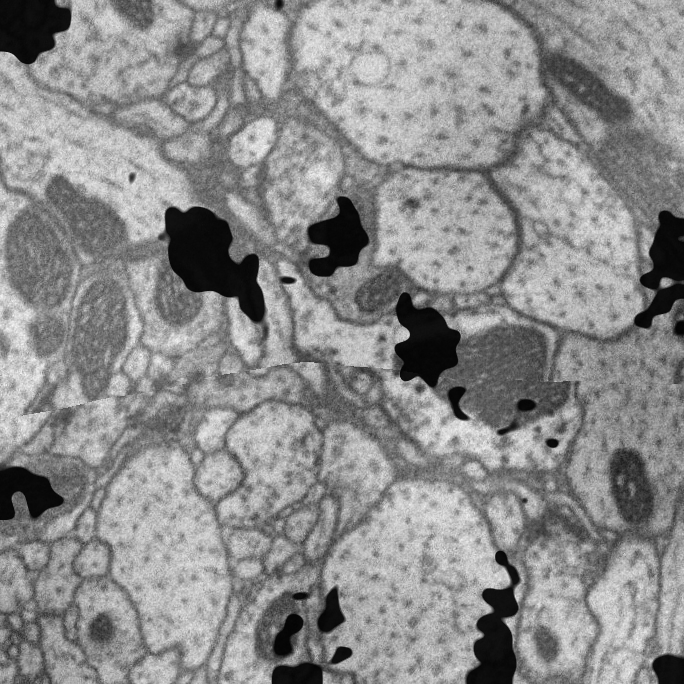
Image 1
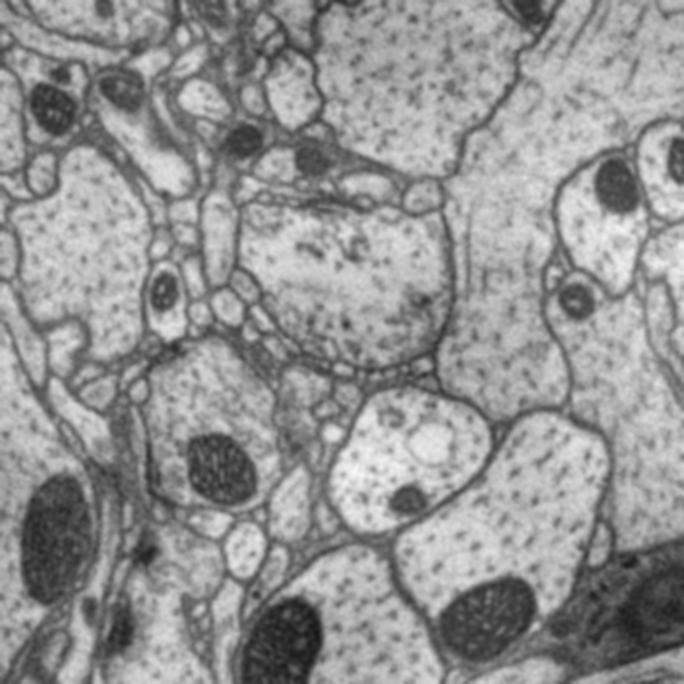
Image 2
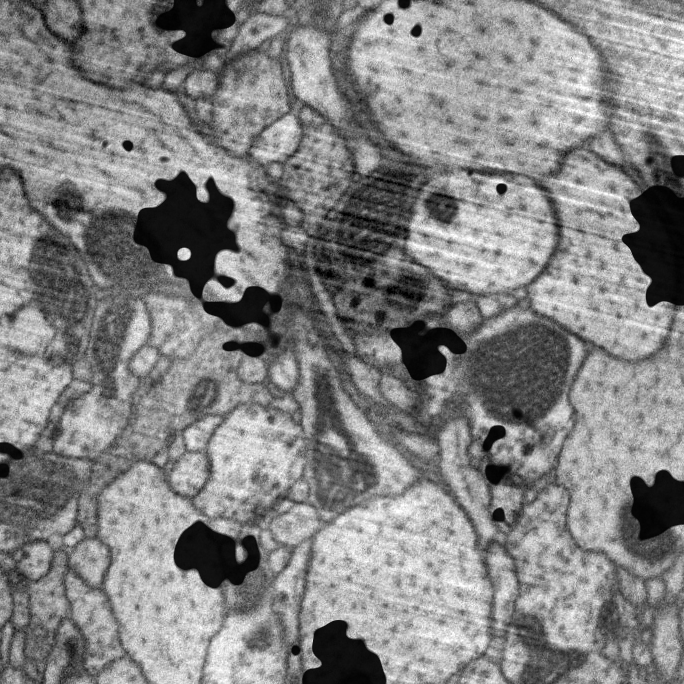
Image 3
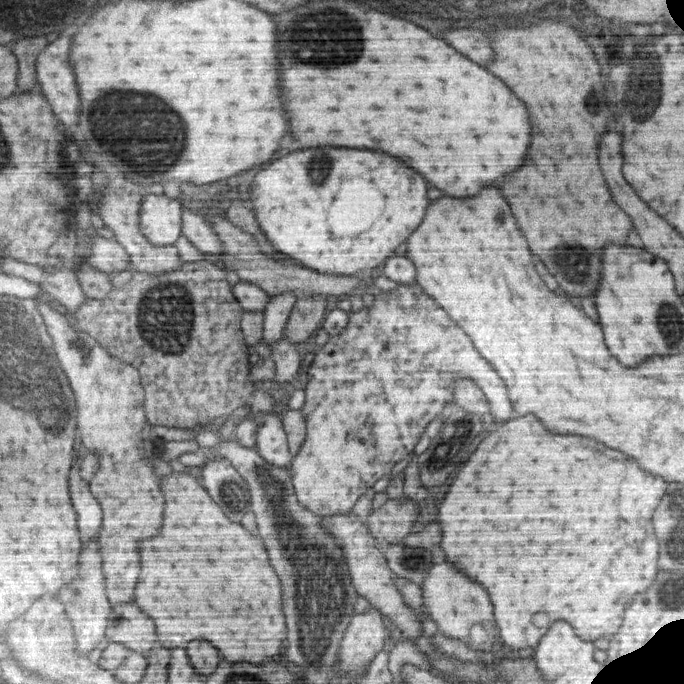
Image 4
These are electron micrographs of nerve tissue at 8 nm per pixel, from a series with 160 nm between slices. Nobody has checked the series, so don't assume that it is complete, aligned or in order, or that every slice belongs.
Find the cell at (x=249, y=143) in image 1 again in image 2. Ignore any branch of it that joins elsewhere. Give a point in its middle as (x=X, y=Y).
(x=244, y=547)

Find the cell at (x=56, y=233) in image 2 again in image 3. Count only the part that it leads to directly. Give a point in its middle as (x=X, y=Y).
(x=165, y=584)

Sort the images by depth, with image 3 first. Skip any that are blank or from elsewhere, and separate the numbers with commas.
3, 1, 4, 2

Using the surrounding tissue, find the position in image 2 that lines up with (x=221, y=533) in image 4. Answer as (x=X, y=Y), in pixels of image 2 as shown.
(x=131, y=257)

